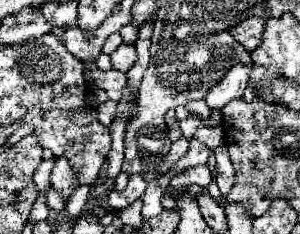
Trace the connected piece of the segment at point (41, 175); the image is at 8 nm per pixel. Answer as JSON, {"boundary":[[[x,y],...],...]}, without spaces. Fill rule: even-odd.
{"boundary":[[[44,160],[38,166],[38,170],[34,172],[34,182],[36,182],[40,192],[44,192],[50,186],[50,172],[52,172],[52,168],[54,168],[54,160]]]}

